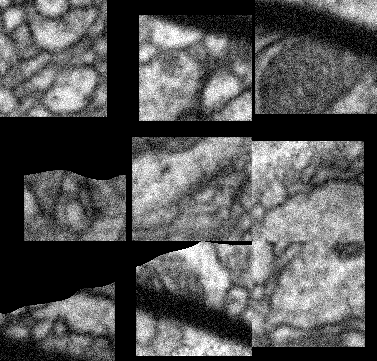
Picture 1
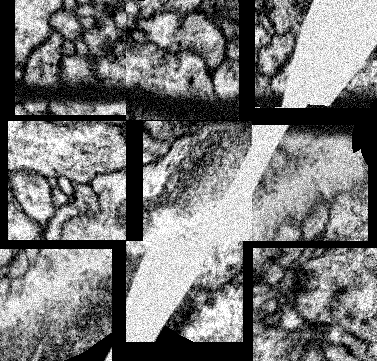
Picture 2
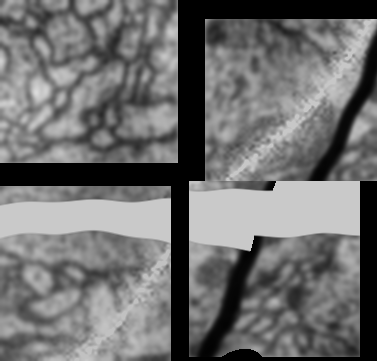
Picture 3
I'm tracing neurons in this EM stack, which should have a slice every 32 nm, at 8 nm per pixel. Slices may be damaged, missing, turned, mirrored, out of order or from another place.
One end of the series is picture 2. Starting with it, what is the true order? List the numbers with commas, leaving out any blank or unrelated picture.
2, 3, 1

